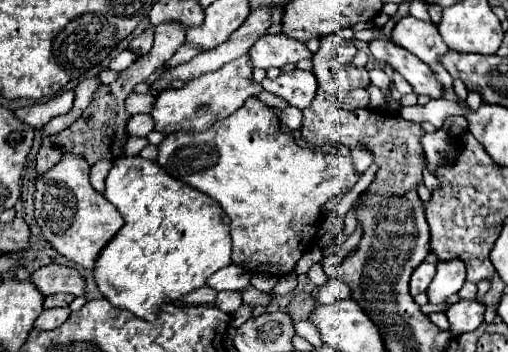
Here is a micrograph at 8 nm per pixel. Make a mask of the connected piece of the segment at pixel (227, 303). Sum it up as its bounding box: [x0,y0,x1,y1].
[215,291,241,313]

